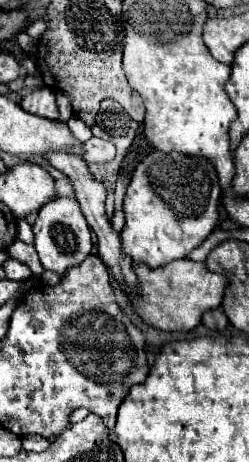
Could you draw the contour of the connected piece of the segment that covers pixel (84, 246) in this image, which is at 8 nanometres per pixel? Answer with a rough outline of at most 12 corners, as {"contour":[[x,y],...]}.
{"contour":[[74,198],[46,202],[32,226],[44,270],[64,274],[92,250]]}

